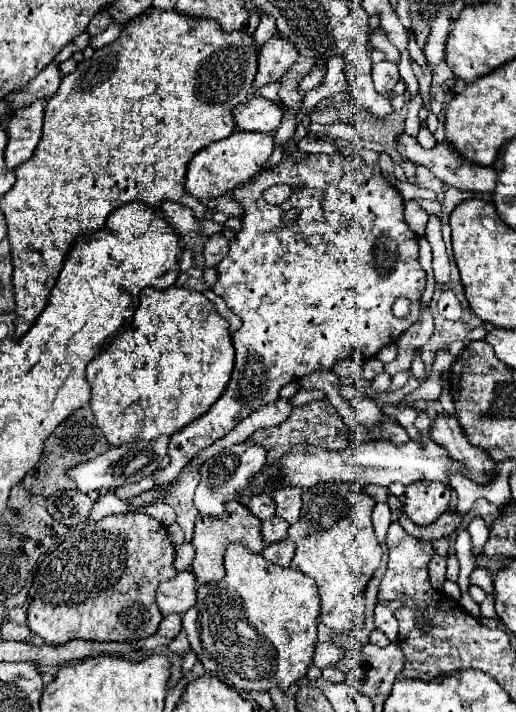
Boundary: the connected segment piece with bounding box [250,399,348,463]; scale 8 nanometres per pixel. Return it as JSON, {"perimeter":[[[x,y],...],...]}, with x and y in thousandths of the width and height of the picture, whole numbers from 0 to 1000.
{"perimeter":[[[624,560],[624,563],[601,563],[585,572],[570,572],[562,586],[550,594],[496,605],[484,614],[484,619],[496,619],[496,622],[519,628],[519,650],[527,650],[535,642],[558,636],[578,622],[605,622],[605,625],[616,625],[616,628],[647,631],[647,633],[663,631],[667,625],[674,625],[674,614],[663,605],[663,600],[667,600],[663,586],[647,577],[647,572],[640,569],[636,560]]]}

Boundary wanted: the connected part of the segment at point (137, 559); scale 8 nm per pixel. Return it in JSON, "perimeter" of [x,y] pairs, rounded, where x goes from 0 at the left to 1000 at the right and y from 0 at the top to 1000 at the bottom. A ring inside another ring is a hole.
{"perimeter":[[[279,721],[221,723],[194,735],[167,735],[159,743],[136,746],[128,757],[74,794],[62,816],[62,827],[74,824],[74,847],[58,847],[54,853],[54,881],[89,906],[120,906],[140,897],[229,903],[283,897],[302,889],[314,872],[298,830],[314,816],[326,816],[337,808],[337,768],[318,737],[298,726]]]}

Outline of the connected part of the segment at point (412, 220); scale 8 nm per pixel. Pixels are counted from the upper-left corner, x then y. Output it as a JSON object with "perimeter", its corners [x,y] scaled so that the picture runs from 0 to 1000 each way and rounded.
{"perimeter":[[[787,282],[783,285],[783,302],[787,302],[787,313],[798,319],[798,324],[818,333],[826,324],[826,313],[829,313],[829,299],[810,288],[810,282]]]}

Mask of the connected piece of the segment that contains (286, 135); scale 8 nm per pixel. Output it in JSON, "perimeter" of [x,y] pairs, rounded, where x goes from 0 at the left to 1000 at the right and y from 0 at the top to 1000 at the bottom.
{"perimeter":[[[558,153],[558,162],[550,162],[550,173],[535,181],[535,190],[531,190],[531,195],[535,195],[535,204],[543,204],[547,209],[554,209],[554,201],[562,198],[562,192],[570,190],[570,181],[574,181],[574,170],[570,170],[570,156],[566,153]]]}

